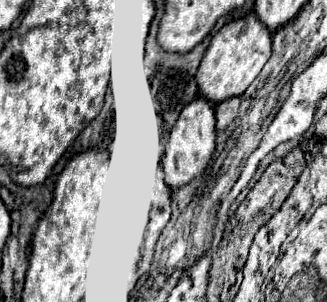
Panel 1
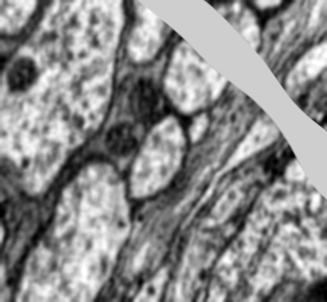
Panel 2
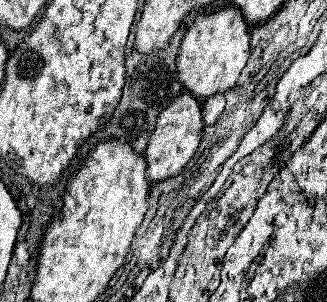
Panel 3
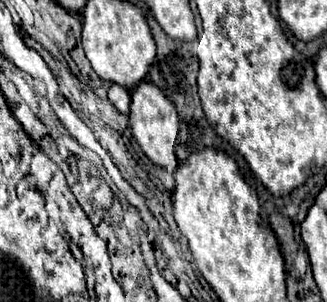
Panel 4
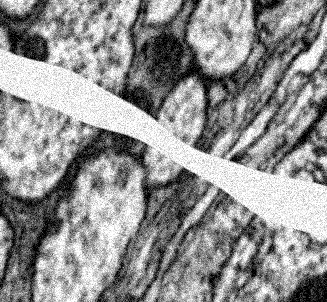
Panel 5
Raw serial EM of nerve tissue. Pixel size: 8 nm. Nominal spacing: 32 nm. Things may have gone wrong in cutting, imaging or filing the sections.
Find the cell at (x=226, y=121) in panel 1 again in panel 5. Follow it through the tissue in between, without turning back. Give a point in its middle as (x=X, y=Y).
(x=216, y=93)

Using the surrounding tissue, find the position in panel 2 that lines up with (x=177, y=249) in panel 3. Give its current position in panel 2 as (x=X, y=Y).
(x=165, y=262)

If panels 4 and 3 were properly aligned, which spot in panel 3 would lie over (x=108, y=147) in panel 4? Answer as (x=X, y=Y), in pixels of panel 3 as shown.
(x=222, y=158)

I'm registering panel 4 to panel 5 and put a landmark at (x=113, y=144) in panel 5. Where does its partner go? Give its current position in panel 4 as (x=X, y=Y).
(x=204, y=142)

